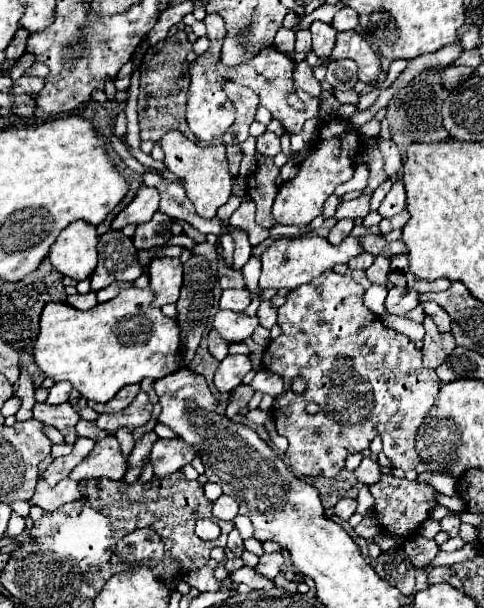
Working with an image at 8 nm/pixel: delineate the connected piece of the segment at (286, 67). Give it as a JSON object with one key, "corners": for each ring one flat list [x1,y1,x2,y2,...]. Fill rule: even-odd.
{"corners":[[263,47,263,51,259,51,257,57,249,59,247,63,229,67,227,73,225,73,225,77,227,77,229,81,235,81,235,83,245,85,245,87,249,87,251,91,255,91,255,93,259,95,259,103,271,111,273,119,281,121,281,125,285,127,287,133,301,133,303,123,305,123,307,119,313,119,313,117,317,119,317,117,319,117,319,99,317,99,317,97,311,97,311,95,305,93,303,89,297,89,297,87,295,87,293,71,295,71,295,63,293,63,293,59,291,59,287,53,281,53,281,51,277,51,275,47],[289,91,295,91,297,97,301,97,301,101,303,101,303,109,301,109,301,111,289,107,289,105,285,103,285,97,287,97]]}

